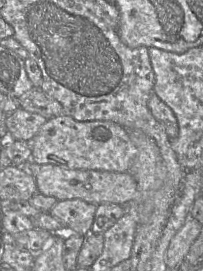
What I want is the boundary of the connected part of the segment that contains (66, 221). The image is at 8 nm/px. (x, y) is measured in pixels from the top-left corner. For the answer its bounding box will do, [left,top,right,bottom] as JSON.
[49,199,97,237]

